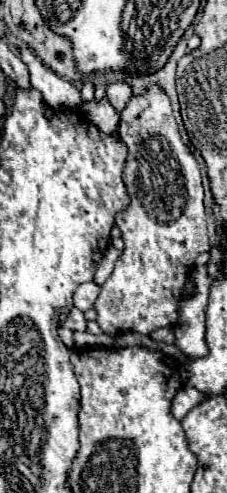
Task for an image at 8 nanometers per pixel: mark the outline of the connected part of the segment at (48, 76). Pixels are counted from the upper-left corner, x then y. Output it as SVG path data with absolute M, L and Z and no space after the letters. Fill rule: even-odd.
M27 46L19 48L19 58L29 68L31 86L41 92L43 100L51 108L55 108L55 110L75 110L75 108L81 106L79 90L71 82L59 78L53 70L45 68Z

